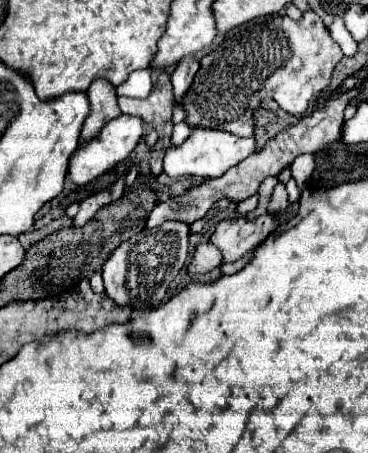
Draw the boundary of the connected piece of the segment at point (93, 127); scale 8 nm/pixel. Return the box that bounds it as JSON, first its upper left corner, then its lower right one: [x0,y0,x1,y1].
[78,82,122,144]

